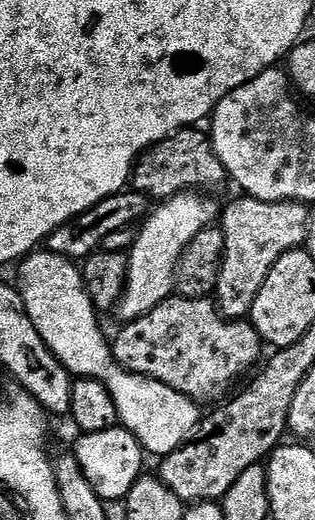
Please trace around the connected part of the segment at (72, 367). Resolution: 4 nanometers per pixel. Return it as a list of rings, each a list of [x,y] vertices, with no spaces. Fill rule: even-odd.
[[[35,249],[17,264],[16,270],[18,270],[16,286],[18,292],[22,294],[24,309],[36,333],[40,333],[48,349],[70,370],[71,376],[95,379],[106,386],[108,393],[112,393],[112,401],[116,401],[119,424],[138,438],[143,452],[150,454],[151,451],[152,454],[158,455],[157,457],[164,457],[184,443],[200,421],[199,404],[160,381],[126,371],[114,360],[111,340],[108,335],[106,339],[101,325],[98,324],[98,311],[94,308],[94,299],[86,292],[87,280],[76,266],[75,260],[66,259],[62,255],[52,253],[49,249]]]

